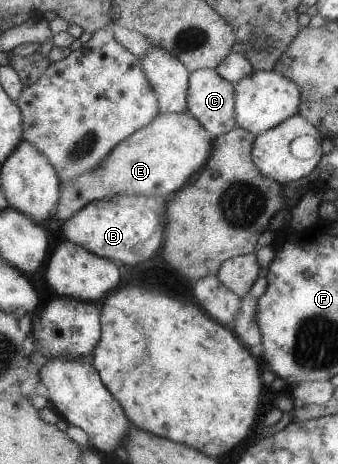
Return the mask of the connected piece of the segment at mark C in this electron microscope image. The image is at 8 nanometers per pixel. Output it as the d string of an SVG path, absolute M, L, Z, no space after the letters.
M216 69L195 70L189 80L189 113L213 136L221 136L238 127L236 84L225 80Z

